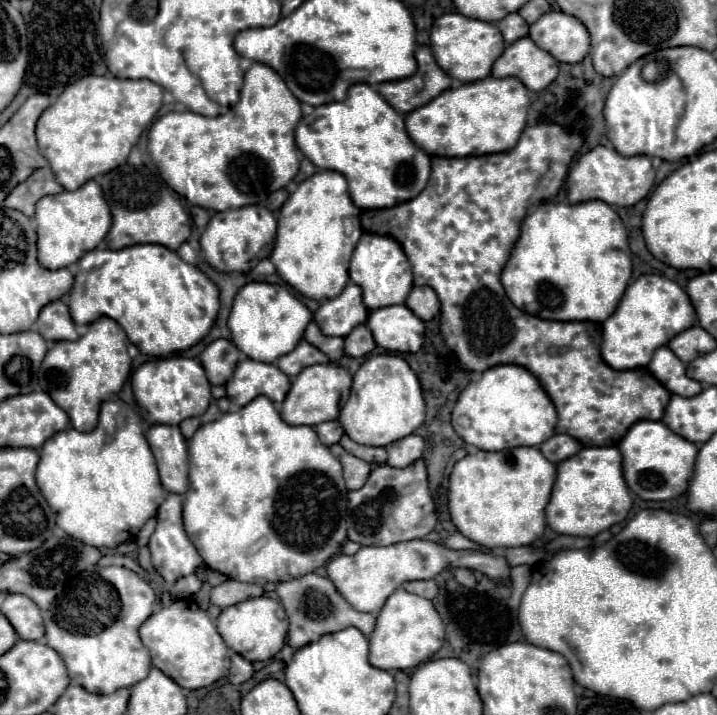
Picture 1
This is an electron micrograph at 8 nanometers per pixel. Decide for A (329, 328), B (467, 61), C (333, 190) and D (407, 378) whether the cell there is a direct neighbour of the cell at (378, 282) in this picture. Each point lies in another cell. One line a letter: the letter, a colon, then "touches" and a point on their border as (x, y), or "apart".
A: touches (361, 294)
B: apart
C: touches (348, 272)
D: apart

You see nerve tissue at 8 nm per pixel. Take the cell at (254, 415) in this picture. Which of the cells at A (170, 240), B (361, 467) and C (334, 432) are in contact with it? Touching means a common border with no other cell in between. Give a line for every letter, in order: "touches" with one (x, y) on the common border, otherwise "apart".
A: apart
B: touches (341, 467)
C: touches (319, 438)

